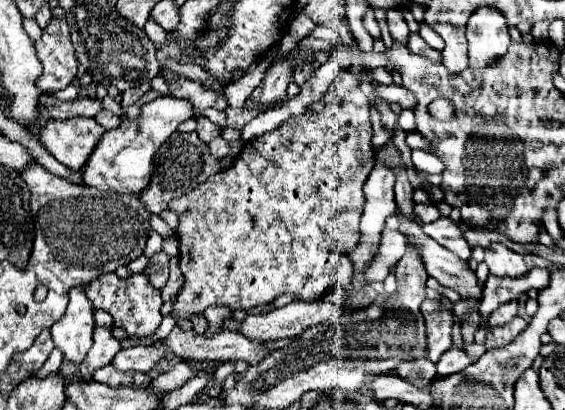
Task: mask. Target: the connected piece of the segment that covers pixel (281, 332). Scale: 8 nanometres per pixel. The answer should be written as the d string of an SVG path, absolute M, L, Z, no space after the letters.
M312 300L312 302L290 302L282 308L274 308L266 314L252 316L248 314L242 324L232 322L230 318L224 320L226 330L238 330L246 334L248 338L266 338L266 340L276 340L276 338L294 338L302 334L306 328L322 324L330 318L334 306L328 300Z

